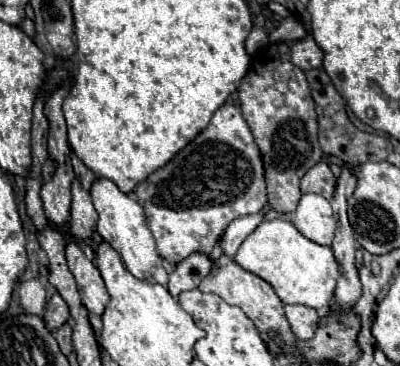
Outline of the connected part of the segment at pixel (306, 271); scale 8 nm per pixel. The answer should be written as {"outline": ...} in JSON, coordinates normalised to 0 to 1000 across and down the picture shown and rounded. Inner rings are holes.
{"outline":[[[663,601],[598,672],[588,716],[683,781],[708,831],[758,831],[813,847],[838,798],[848,727],[823,672],[798,672],[763,650],[723,601]]]}

